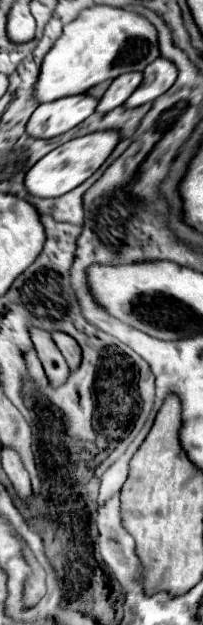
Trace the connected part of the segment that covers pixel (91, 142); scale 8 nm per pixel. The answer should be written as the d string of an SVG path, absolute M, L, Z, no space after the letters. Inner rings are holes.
M114 129L110 131L96 131L84 137L76 137L60 147L56 147L54 151L50 151L46 157L42 157L34 169L28 171L26 175L26 189L30 191L30 195L36 197L60 197L72 189L76 189L80 183L84 183L90 175L94 175L102 163L110 157L110 153L116 149L120 141L120 133Z

